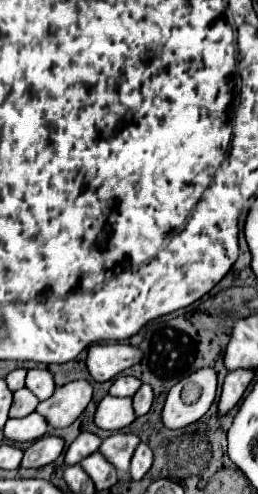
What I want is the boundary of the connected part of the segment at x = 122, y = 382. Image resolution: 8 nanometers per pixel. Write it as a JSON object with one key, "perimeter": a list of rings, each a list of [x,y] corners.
{"perimeter":[[[118,377],[110,387],[110,395],[112,397],[132,397],[140,389],[140,385],[142,383],[136,377]]]}

